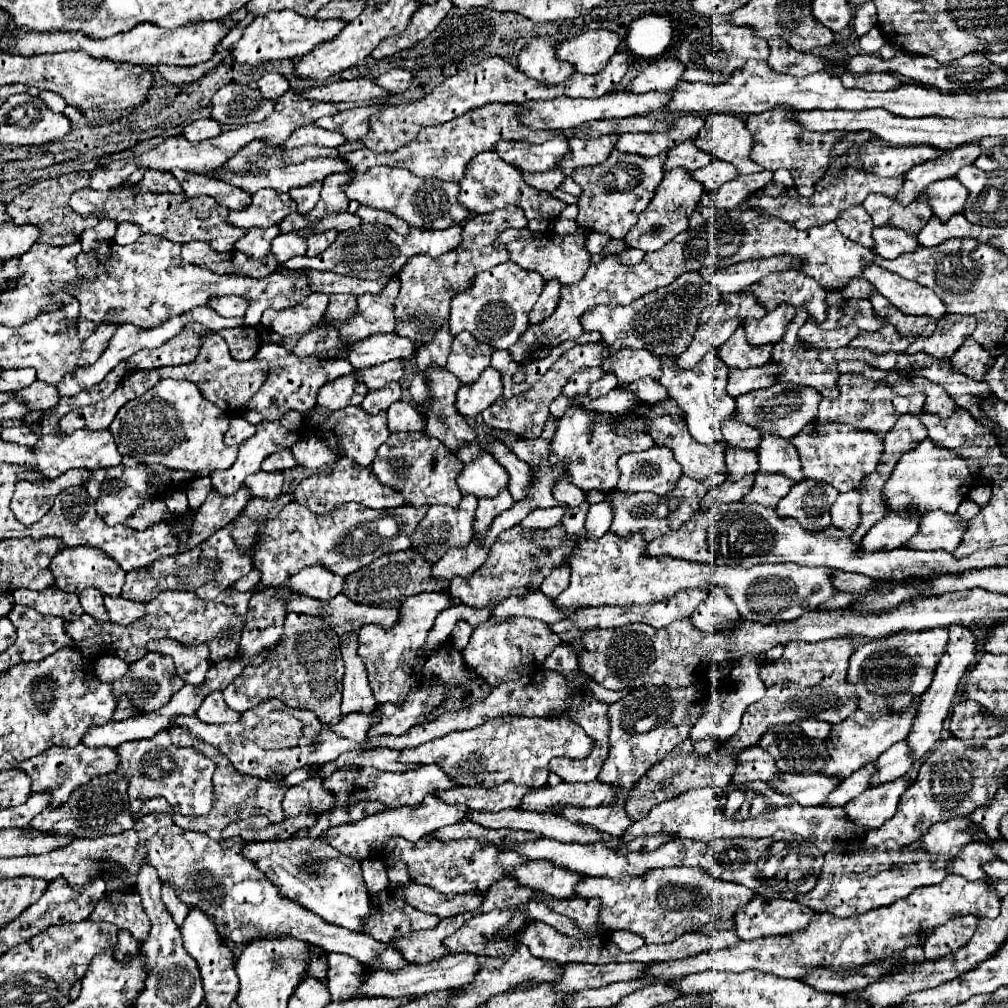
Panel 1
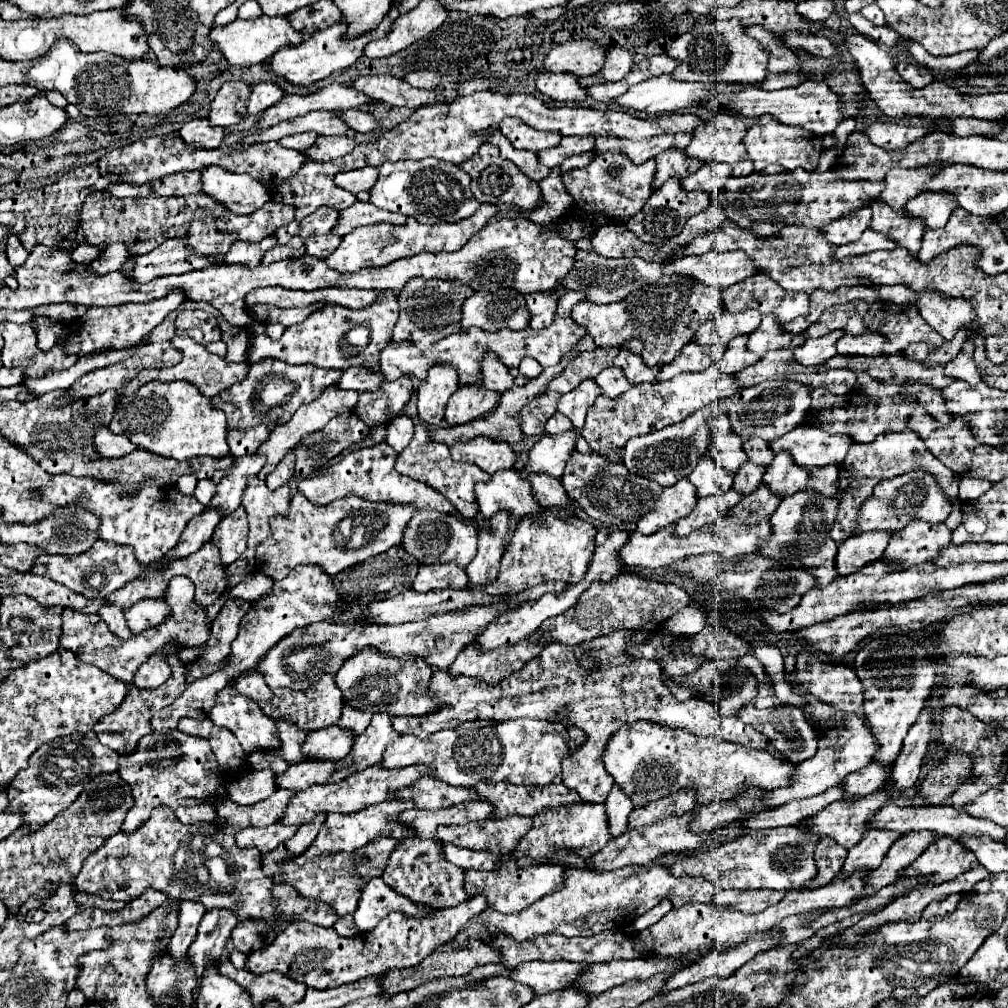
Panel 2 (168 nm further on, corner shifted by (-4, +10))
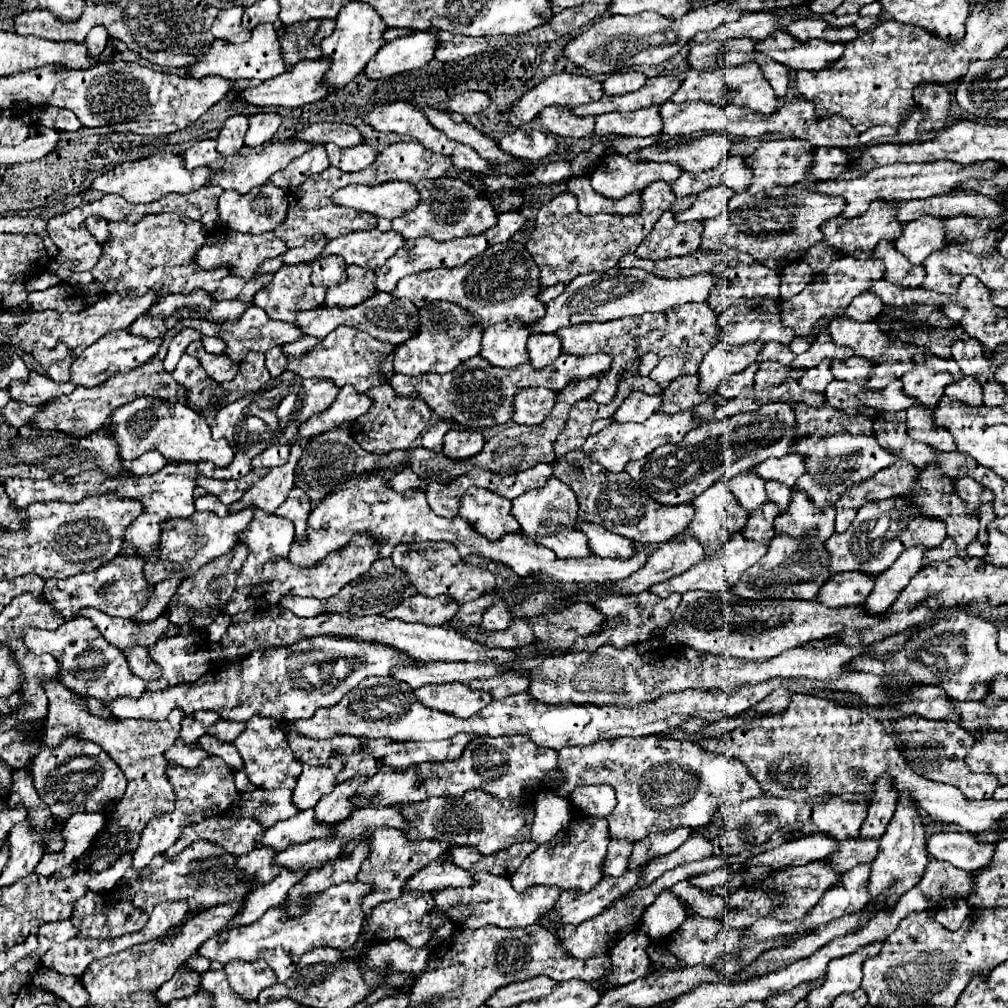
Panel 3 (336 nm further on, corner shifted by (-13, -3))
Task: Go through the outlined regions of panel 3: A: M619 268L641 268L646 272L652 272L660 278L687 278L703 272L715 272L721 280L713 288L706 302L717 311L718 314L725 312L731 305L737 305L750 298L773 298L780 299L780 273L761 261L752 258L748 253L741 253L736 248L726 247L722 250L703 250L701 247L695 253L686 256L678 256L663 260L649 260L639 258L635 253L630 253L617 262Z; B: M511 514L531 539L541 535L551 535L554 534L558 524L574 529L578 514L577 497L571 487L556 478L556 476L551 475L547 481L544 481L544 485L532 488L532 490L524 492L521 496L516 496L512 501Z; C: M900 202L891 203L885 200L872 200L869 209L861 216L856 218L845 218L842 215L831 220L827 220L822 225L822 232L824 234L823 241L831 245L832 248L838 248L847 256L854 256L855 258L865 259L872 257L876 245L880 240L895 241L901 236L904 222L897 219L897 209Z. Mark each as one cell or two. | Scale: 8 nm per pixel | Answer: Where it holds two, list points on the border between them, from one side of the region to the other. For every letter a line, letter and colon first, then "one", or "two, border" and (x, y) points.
A: one
B: one
C: one

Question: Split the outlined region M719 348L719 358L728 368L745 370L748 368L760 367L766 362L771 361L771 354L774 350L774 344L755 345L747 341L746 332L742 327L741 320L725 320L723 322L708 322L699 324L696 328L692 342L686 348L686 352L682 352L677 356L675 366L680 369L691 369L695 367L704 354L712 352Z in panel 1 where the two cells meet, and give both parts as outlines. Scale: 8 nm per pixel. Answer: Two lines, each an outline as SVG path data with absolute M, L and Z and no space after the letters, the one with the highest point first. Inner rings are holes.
M737 319L699 324L696 332L694 332L692 342L686 348L686 352L677 356L675 366L680 369L695 367L704 354L708 354L716 348L721 348L722 344L726 343L740 324L741 320Z
M742 324L733 331L726 343L719 348L719 358L728 368L745 370L760 367L771 361L774 344L755 345L747 341Z

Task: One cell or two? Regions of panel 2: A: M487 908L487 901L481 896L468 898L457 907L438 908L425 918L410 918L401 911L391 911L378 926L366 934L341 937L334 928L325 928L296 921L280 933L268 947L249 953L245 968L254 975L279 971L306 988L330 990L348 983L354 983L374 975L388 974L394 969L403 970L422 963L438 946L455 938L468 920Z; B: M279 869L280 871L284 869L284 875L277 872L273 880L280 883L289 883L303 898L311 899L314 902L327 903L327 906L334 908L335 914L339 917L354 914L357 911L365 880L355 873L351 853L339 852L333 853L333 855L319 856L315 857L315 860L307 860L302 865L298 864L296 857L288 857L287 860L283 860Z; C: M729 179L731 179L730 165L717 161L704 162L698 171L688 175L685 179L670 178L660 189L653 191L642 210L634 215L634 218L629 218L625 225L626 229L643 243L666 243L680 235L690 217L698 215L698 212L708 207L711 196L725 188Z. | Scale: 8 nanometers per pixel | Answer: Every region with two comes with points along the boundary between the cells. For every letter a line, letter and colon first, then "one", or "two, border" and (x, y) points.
A: one
B: one
C: two, border (681, 180), (680, 184), (685, 190), (703, 190), (711, 195)

